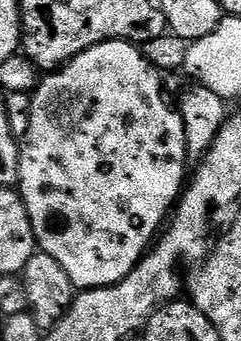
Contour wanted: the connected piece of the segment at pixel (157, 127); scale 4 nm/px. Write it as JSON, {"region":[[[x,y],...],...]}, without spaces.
{"region":[[[105,41],[96,47],[88,47],[88,51],[76,55],[62,68],[47,72],[37,82],[37,88],[32,93],[32,123],[28,123],[28,135],[20,145],[16,189],[28,211],[37,248],[52,255],[52,259],[56,259],[56,263],[64,267],[64,272],[68,274],[68,279],[72,279],[75,290],[106,289],[109,285],[123,281],[146,256],[152,242],[159,236],[168,214],[177,206],[184,192],[188,181],[184,123],[179,110],[166,102],[162,79],[163,74],[148,61],[135,42]]]}

